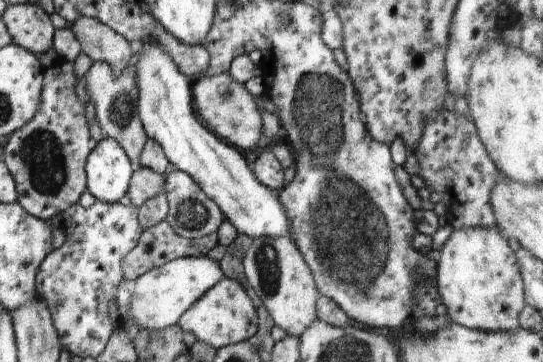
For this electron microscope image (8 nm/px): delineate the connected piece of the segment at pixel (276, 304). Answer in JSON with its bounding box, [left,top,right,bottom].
[243,237,319,337]

